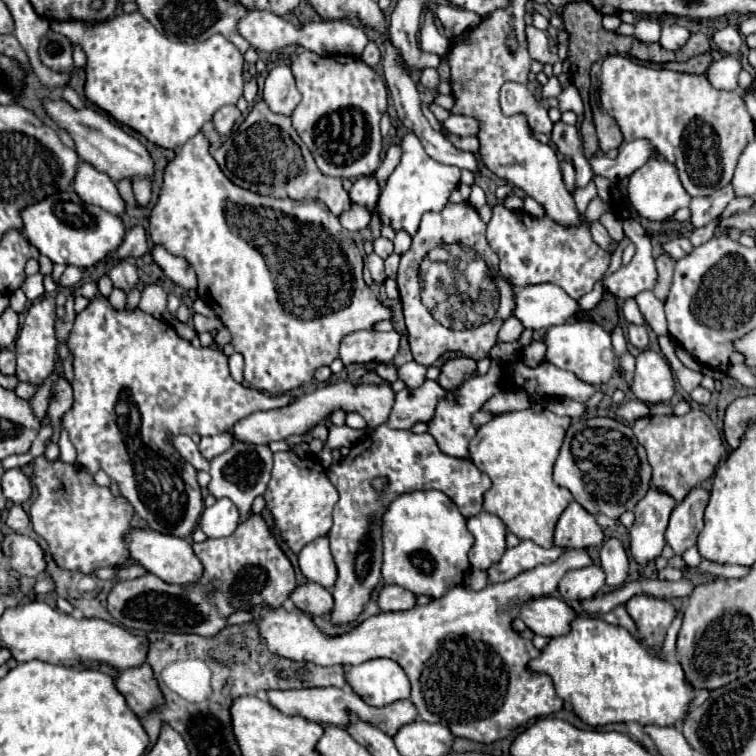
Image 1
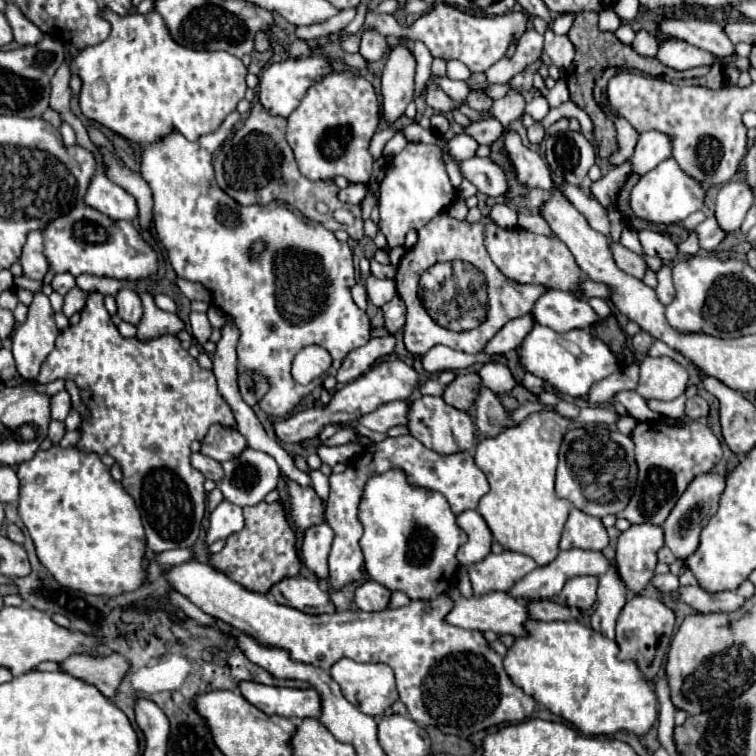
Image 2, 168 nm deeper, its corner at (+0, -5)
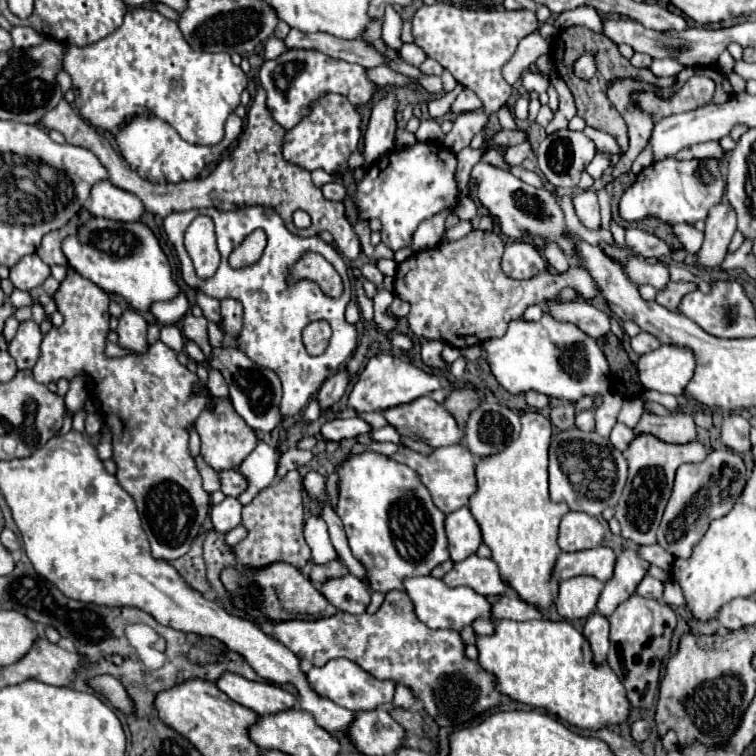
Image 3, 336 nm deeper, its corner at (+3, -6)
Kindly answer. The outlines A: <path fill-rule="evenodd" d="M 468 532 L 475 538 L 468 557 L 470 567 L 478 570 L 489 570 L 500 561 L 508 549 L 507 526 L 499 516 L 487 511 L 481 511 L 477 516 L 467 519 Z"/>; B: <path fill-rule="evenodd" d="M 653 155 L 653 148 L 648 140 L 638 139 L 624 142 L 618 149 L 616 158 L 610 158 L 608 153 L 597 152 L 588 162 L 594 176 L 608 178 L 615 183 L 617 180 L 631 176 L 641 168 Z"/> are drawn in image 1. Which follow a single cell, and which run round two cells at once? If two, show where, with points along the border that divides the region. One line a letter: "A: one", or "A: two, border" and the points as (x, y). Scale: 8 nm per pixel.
A: one
B: one

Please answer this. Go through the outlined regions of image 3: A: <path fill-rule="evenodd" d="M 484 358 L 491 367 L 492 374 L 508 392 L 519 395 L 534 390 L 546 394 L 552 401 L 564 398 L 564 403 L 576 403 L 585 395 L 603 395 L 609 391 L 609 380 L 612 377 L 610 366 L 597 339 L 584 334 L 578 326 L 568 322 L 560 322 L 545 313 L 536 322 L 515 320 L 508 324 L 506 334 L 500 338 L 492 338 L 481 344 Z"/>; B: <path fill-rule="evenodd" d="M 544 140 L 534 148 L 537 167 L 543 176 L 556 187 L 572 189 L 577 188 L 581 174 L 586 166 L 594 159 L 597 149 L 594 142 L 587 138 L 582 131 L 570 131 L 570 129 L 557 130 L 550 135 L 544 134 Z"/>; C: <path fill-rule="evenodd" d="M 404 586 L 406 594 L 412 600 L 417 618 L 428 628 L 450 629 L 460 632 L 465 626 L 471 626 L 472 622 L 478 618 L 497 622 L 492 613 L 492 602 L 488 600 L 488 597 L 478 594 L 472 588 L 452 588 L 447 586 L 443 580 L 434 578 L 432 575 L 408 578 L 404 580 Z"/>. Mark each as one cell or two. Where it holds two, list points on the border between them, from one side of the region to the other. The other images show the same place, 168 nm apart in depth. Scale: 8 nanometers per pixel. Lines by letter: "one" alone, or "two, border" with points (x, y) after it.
A: one
B: one
C: one

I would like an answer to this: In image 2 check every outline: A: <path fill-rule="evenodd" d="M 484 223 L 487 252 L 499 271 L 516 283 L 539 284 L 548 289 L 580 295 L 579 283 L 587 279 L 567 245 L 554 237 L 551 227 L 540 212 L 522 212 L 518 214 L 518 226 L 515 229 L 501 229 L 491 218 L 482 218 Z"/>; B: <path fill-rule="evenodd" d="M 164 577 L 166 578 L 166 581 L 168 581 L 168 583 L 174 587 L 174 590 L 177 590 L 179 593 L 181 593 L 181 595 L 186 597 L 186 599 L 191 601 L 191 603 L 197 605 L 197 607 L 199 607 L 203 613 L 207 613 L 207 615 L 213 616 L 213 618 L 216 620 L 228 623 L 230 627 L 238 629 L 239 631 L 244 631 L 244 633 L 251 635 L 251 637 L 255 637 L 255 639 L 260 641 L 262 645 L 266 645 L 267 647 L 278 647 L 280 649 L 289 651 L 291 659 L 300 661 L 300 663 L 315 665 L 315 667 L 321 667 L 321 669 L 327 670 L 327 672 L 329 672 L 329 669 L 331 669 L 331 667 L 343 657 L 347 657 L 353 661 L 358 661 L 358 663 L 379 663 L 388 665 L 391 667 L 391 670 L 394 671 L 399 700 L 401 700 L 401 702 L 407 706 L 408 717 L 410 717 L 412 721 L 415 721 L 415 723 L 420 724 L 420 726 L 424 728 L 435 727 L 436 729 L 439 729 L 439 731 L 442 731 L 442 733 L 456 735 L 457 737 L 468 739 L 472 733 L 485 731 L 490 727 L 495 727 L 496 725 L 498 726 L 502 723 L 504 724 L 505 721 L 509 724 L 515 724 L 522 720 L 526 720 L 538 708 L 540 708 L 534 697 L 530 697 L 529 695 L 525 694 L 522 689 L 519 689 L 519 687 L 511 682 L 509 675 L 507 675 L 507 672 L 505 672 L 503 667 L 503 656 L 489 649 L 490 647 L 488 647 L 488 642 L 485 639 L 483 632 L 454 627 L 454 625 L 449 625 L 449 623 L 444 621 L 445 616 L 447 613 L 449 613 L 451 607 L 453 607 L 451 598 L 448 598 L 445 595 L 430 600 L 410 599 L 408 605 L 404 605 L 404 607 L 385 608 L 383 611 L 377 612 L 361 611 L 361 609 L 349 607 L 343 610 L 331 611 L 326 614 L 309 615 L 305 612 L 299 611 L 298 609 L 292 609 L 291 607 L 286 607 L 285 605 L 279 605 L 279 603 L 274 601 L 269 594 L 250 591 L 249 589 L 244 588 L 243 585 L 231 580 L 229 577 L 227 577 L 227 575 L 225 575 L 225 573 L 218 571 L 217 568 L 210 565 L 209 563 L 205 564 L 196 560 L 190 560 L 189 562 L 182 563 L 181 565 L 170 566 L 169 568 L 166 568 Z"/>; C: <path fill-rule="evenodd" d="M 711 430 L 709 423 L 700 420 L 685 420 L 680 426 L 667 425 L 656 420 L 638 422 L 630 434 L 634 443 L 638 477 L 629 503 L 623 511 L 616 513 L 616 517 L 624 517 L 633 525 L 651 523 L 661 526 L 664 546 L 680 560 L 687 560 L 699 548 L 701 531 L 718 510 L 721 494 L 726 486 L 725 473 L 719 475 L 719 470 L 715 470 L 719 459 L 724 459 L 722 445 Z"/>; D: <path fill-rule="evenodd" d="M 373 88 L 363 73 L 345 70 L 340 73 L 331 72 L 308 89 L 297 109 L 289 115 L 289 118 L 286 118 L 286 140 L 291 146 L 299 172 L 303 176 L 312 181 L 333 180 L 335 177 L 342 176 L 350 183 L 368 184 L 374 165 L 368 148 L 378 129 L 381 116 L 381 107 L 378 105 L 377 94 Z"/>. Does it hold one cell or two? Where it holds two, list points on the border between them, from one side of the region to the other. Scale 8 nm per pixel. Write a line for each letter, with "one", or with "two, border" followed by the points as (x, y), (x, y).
A: two, border (517, 226), (545, 236), (553, 236)
B: one
C: two, border (714, 470), (701, 472), (689, 483), (674, 502), (668, 515), (660, 525)
D: one

